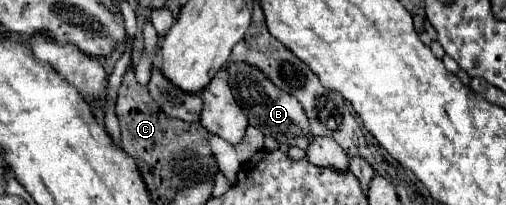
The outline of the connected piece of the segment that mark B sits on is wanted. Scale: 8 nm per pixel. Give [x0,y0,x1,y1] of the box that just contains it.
[226,62,310,148]

